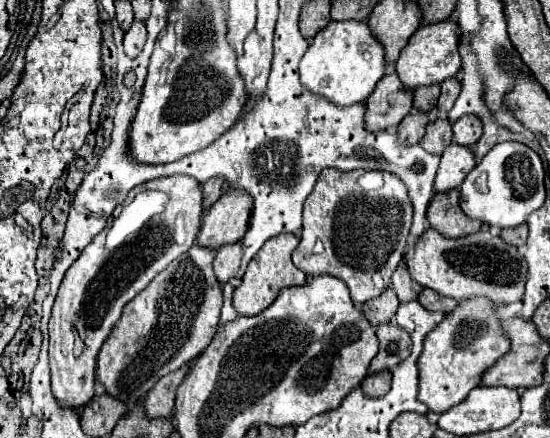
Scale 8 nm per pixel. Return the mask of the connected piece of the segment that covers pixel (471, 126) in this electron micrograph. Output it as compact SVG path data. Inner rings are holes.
M465 114L463 118L459 118L453 124L453 134L455 134L455 142L461 146L473 146L481 134L483 134L483 122L479 118L475 118L473 114Z

